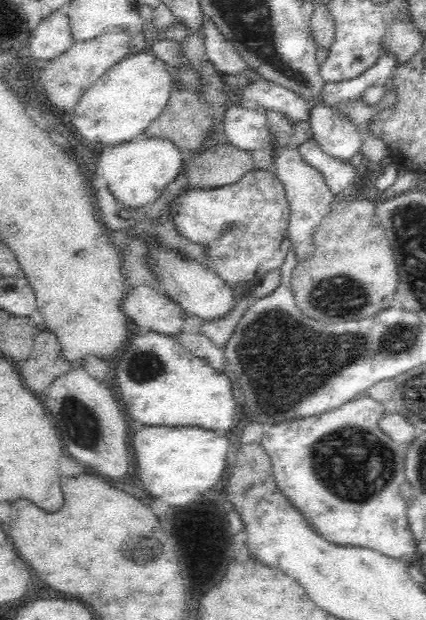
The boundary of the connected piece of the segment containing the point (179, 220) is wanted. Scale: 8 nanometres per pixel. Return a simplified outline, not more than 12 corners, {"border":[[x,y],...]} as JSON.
{"border":[[265,172],[183,189],[167,219],[228,285],[280,268],[290,208]]}

